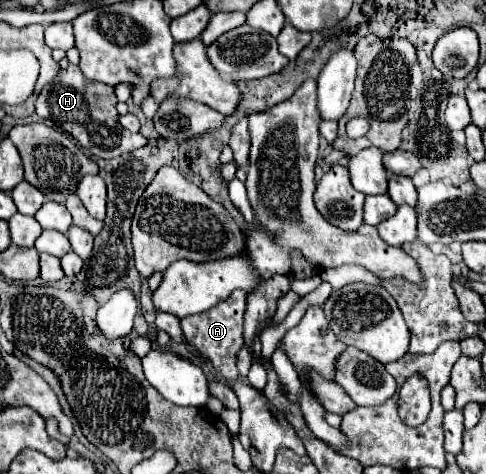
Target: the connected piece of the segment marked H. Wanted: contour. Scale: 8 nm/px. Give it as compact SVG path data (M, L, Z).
M69 64L69 70L59 70L55 80L41 90L35 102L37 114L41 118L53 120L57 126L69 132L83 148L87 148L99 158L115 158L147 144L147 140L141 134L133 134L119 124L119 112L115 104L115 88L87 80L81 68L75 64Z

